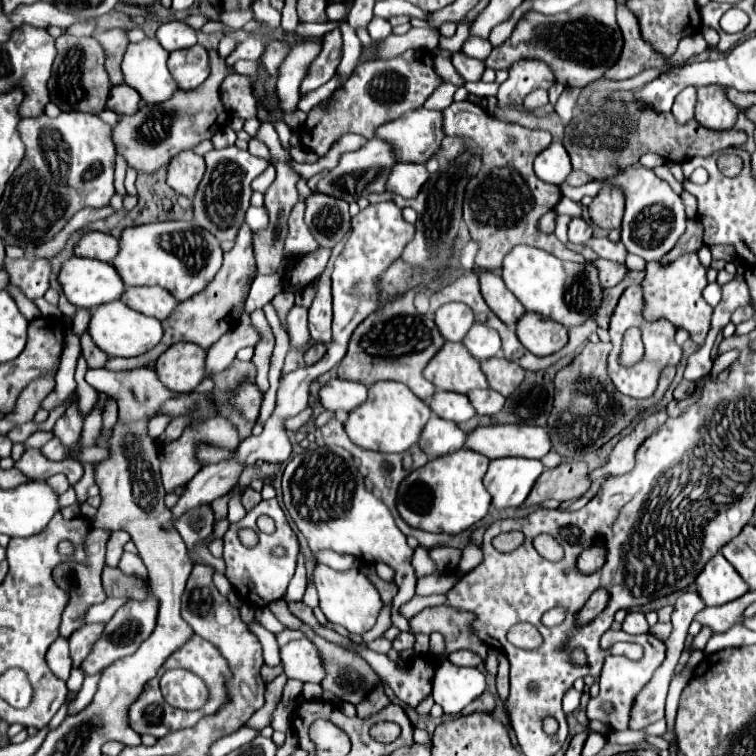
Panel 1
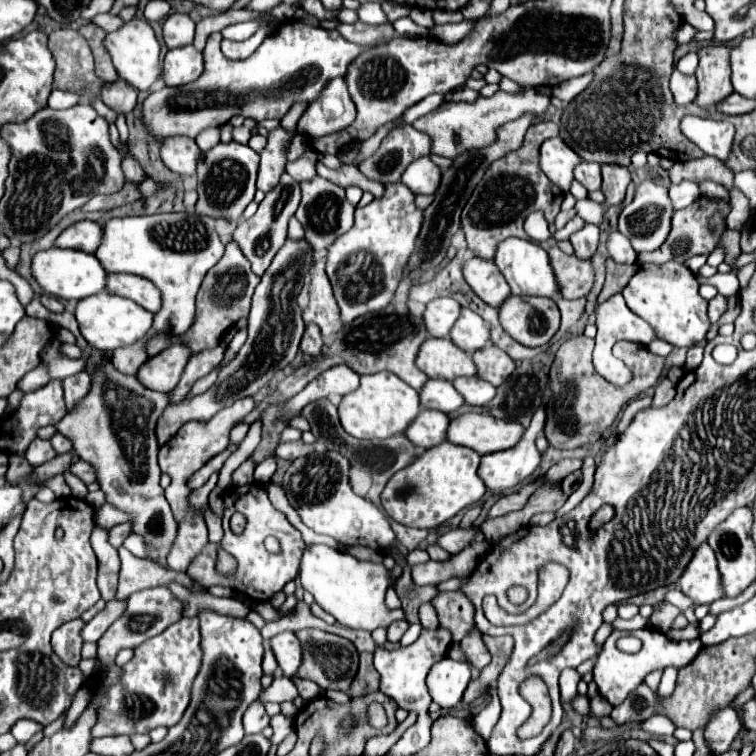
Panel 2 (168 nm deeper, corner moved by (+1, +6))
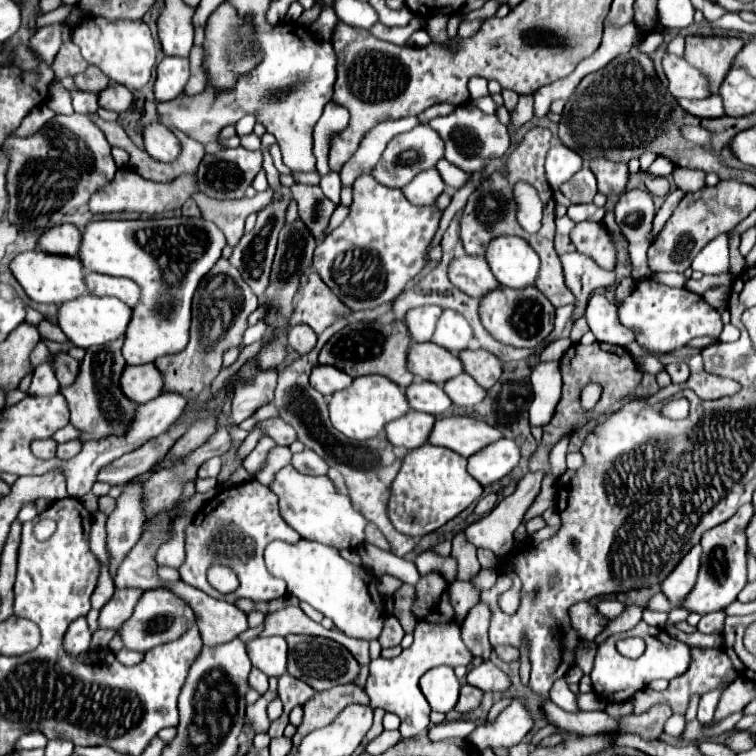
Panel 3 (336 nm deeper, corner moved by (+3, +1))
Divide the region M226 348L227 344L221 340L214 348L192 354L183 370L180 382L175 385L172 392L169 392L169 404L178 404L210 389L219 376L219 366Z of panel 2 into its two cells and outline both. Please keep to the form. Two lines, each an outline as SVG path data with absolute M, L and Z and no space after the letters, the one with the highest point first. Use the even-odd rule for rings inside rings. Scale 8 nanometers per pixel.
M221 340L214 348L192 354L183 370L180 382L175 385L175 389L172 392L169 392L169 404L178 404L185 400L186 395L188 395L196 381L206 377L217 366L220 366L226 348L227 344L225 344L224 340Z
M217 366L210 374L206 375L206 377L202 377L202 379L196 381L194 386L191 387L188 395L186 395L185 400L191 399L192 396L195 395L201 395L201 393L205 393L207 389L210 389L210 386L216 382L217 376L219 376L219 370L220 368Z

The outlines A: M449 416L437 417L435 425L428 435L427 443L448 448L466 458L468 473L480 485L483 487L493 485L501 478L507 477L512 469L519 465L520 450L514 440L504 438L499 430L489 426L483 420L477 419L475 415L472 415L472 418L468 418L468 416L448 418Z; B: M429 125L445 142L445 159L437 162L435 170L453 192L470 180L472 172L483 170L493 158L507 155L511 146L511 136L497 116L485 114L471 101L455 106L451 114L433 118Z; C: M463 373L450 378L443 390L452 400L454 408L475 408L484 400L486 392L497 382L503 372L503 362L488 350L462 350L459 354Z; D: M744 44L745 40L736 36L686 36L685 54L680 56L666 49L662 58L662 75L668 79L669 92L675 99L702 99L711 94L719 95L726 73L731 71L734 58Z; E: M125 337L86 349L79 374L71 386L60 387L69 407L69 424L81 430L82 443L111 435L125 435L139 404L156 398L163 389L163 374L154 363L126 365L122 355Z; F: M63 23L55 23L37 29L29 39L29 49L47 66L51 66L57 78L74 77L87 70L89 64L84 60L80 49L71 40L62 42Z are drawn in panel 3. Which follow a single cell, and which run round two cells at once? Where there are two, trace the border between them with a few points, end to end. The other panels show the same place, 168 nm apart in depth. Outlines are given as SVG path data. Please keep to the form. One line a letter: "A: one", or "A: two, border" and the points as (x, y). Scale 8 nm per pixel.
A: two, border (503, 437), (492, 441), (466, 458)
B: two, border (444, 159), (457, 165), (470, 174)
C: two, border (463, 373), (466, 372), (486, 391)
D: two, border (683, 54), (683, 57), (708, 79), (711, 93)
E: two, border (126, 365), (119, 376), (119, 387), (123, 394), (137, 406)
F: two, border (62, 42), (57, 54), (51, 65)

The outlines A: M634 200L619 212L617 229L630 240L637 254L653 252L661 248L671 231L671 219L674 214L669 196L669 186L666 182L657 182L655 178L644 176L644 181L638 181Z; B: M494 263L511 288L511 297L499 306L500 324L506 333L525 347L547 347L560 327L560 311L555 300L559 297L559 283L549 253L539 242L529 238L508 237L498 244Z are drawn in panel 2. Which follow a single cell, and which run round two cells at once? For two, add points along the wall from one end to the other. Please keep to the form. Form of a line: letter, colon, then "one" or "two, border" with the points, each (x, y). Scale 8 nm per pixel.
A: one
B: two, border (512, 295), (542, 296), (554, 300)

